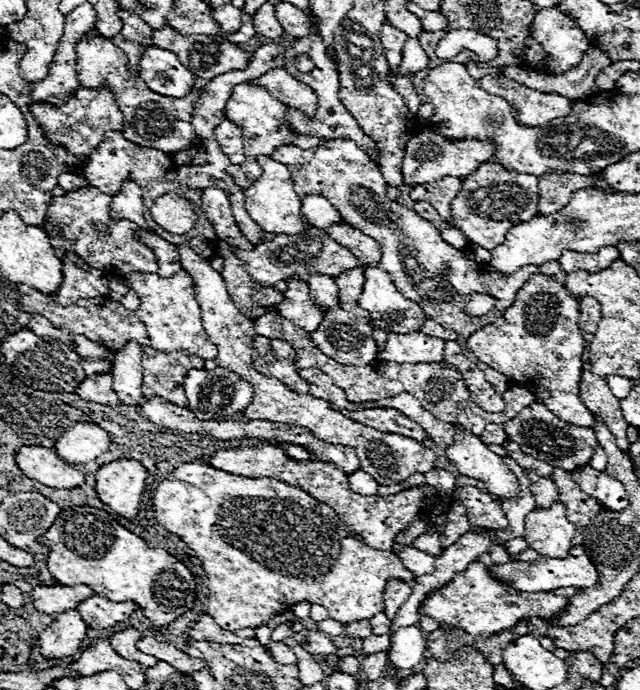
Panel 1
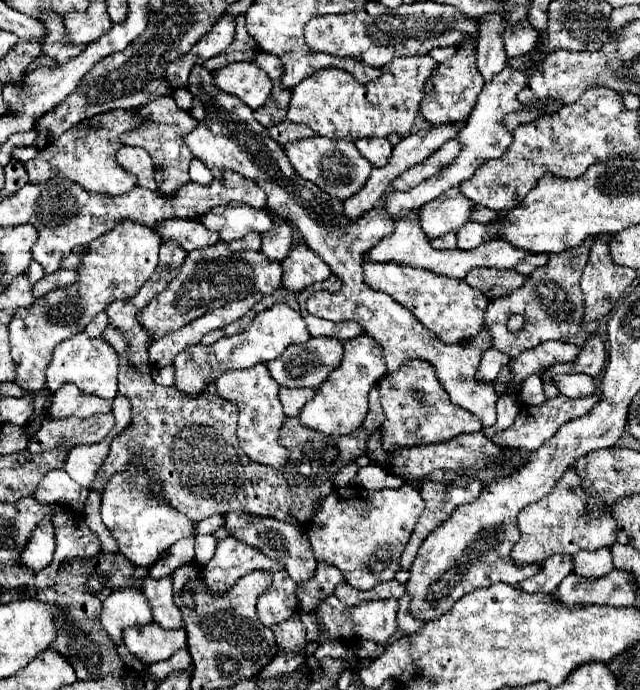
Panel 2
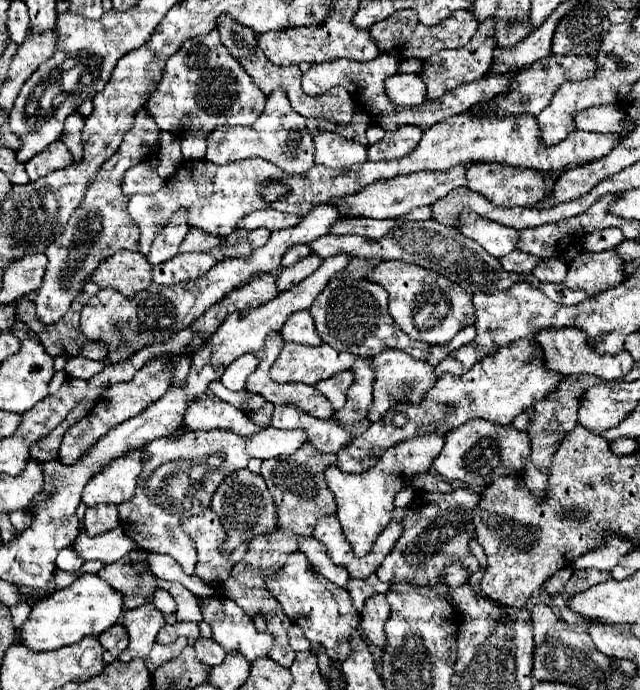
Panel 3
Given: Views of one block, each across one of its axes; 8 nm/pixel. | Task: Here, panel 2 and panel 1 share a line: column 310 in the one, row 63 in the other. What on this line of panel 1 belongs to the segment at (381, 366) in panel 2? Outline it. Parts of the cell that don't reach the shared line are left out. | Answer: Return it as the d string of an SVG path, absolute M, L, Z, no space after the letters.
M408 38L404 50L402 50L402 60L398 66L398 74L410 74L416 76L420 70L424 70L428 66L428 56L424 52L424 48L420 46L418 38Z

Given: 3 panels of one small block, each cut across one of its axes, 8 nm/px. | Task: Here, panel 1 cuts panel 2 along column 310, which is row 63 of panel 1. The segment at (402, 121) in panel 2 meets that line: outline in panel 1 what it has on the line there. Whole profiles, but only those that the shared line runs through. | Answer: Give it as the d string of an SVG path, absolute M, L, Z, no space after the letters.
M96 36L92 40L82 38L78 42L76 72L82 86L96 90L106 84L106 88L112 90L116 104L120 106L120 112L124 114L122 134L130 142L164 150L164 152L178 152L192 142L194 130L190 126L190 116L192 116L194 104L200 98L200 92L196 88L186 98L164 98L148 90L148 86L144 86L144 82L138 76L130 76L126 54L110 38L104 38L104 36Z

